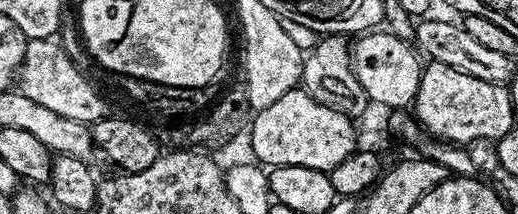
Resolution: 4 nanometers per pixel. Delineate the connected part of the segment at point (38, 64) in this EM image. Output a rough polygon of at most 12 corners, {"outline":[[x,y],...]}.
{"outline":[[54,38],[27,39],[17,87],[93,126],[106,100]]}

